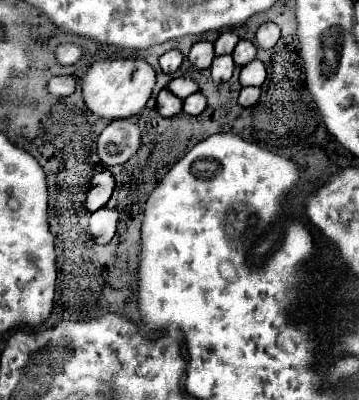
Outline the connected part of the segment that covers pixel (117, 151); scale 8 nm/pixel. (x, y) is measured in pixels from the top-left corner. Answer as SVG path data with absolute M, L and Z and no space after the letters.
M129 119L111 121L97 139L97 155L105 165L123 165L141 145L141 131Z

